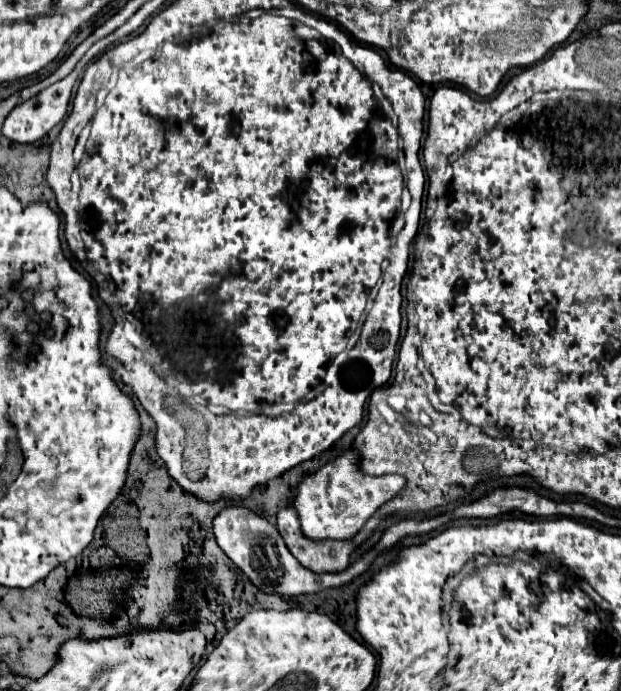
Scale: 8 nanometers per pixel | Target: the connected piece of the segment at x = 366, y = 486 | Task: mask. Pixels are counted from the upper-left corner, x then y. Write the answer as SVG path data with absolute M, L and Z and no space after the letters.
M345 452L331 464L319 468L307 476L295 492L295 508L301 518L301 530L313 540L349 540L365 524L365 520L387 500L391 500L403 486L401 476L361 476L357 466L357 454Z

